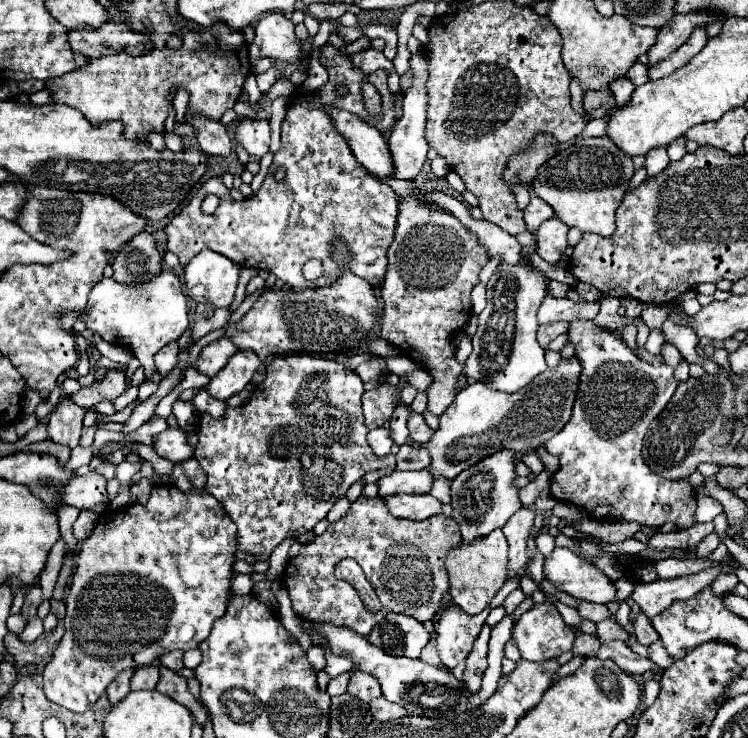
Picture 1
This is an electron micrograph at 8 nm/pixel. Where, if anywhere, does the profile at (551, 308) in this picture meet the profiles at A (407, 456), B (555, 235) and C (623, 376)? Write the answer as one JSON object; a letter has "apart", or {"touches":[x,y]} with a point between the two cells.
{"A":"apart","B":"apart","C":{"touches":[581,318]}}

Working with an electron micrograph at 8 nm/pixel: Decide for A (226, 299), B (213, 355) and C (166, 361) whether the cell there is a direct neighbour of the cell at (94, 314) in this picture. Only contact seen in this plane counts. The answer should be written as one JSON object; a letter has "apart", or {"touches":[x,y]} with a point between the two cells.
{"A":{"touches":[185,288]},"B":"apart","C":{"touches":[158,351]}}

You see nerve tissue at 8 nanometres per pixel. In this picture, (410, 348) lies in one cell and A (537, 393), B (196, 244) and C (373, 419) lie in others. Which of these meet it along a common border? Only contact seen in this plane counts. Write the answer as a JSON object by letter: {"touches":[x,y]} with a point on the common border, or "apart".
{"A":{"touches":[451,402]},"B":{"touches":[391,242]},"C":"apart"}

